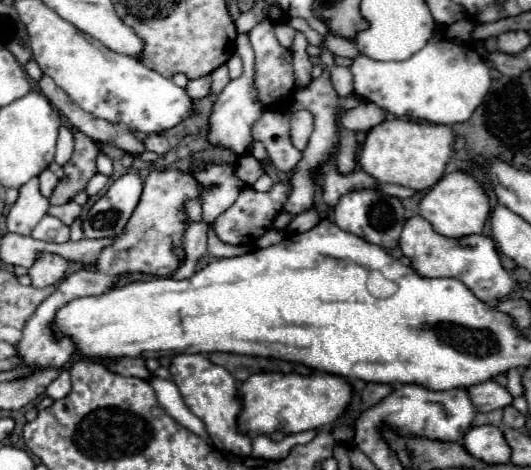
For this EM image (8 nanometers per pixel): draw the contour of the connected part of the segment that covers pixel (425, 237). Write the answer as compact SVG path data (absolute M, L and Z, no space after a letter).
M415 214L405 222L399 246L401 246L403 254L411 260L411 266L421 276L427 276L427 278L441 278L441 276L443 278L457 278L483 302L491 302L491 300L495 302L495 300L507 296L515 288L515 282L503 270L499 254L497 254L497 250L493 246L493 240L489 236L469 234L469 236L453 240L453 238L437 234L423 216Z

